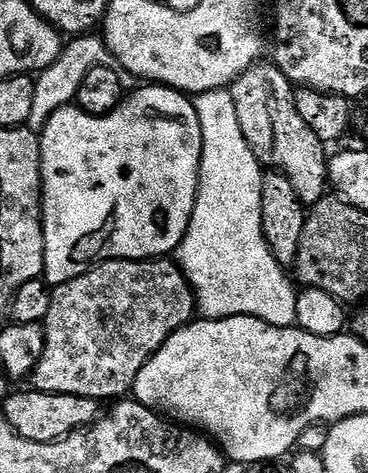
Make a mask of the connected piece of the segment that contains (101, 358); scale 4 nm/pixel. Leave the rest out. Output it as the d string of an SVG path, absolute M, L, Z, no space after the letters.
M157 258L155 260L108 260L104 264L97 264L86 274L74 278L65 284L57 284L52 288L52 301L50 302L50 314L43 322L45 330L45 352L41 354L41 360L33 369L30 383L37 392L49 392L50 394L70 394L90 398L97 402L115 401L124 398L131 393L134 382L138 378L138 370L146 366L146 362L153 354L167 342L172 335L186 324L192 323L194 313L197 311L196 297L192 295L192 287L181 272L179 264L168 258Z

